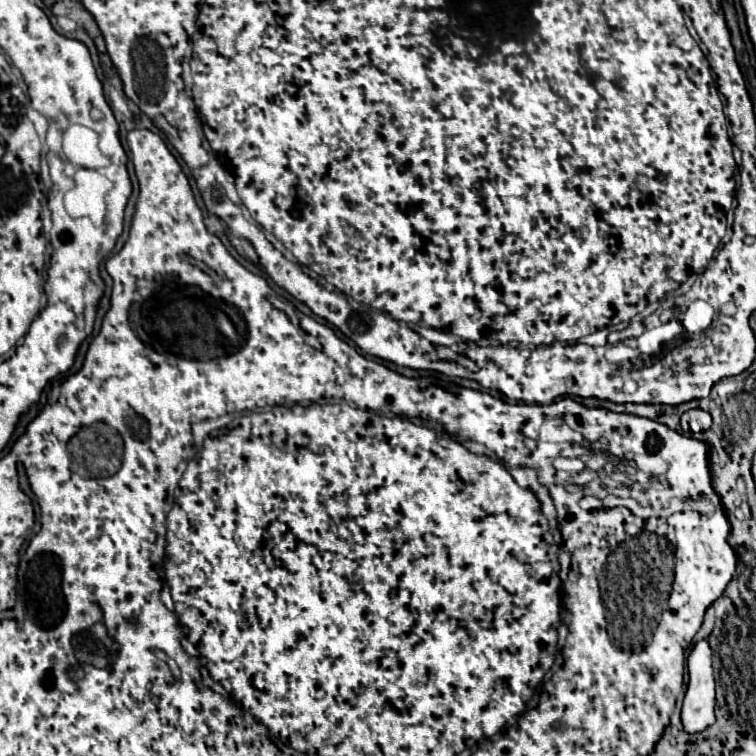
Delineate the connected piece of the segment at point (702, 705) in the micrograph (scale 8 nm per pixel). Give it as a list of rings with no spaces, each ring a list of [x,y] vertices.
[[[707,639],[695,643],[687,657],[689,683],[683,699],[681,721],[687,733],[699,733],[715,723],[715,679],[711,667],[711,647]]]

